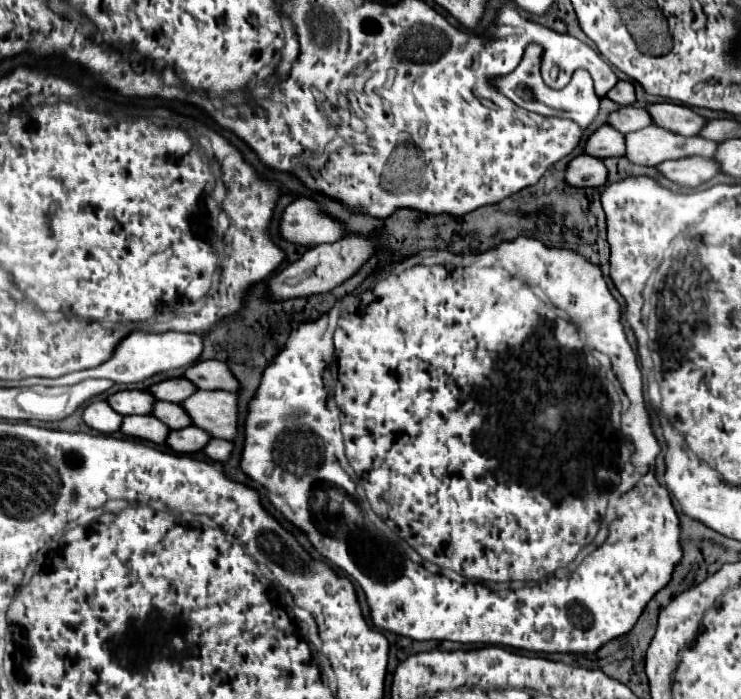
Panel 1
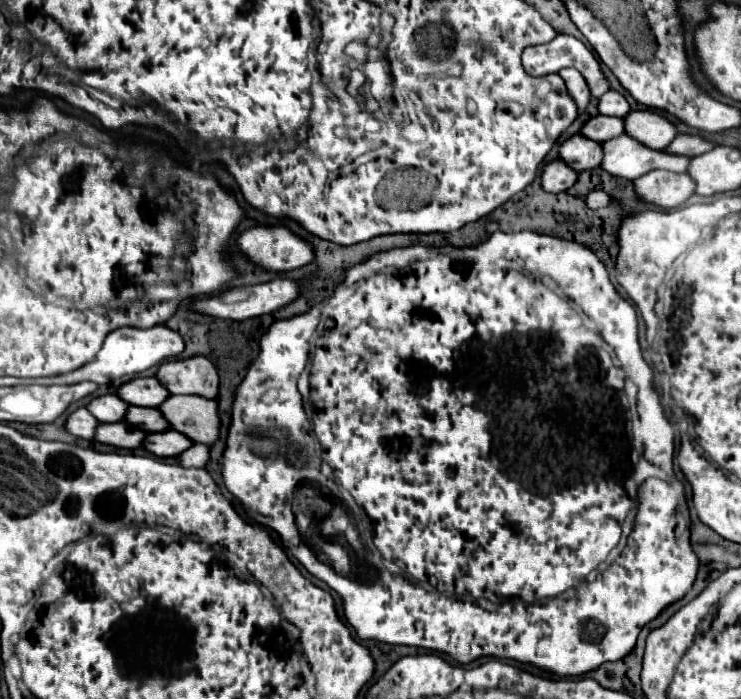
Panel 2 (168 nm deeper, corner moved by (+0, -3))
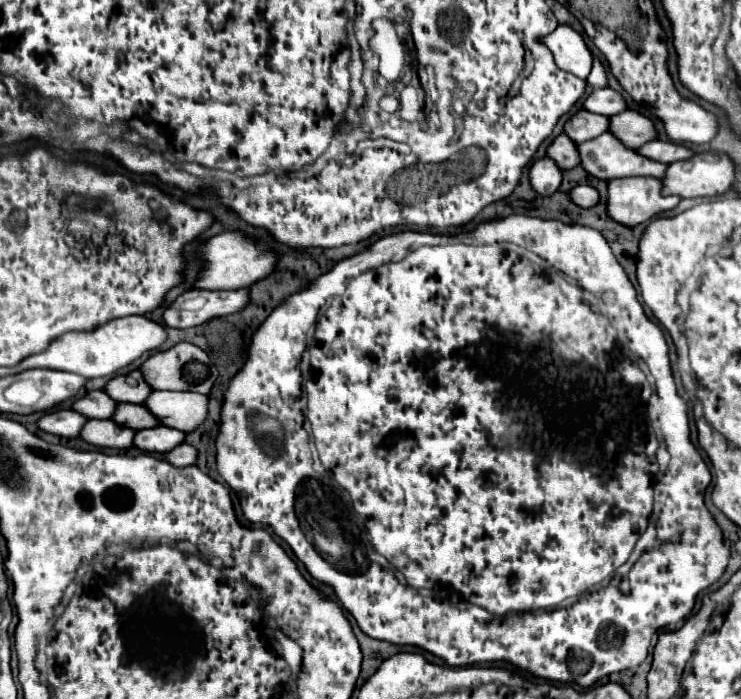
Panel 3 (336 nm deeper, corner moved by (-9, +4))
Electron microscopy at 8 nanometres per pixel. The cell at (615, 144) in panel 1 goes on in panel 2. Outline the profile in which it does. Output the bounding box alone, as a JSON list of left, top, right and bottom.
[559,134,603,172]

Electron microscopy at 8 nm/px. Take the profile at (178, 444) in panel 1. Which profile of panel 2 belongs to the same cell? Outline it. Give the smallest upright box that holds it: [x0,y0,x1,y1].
[143,430,191,458]

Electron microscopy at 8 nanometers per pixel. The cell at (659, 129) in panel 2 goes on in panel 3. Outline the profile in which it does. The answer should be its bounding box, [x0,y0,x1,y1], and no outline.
[610,109,656,149]

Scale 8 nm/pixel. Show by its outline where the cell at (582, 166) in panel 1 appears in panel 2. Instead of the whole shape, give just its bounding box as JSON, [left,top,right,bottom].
[541,160,577,194]

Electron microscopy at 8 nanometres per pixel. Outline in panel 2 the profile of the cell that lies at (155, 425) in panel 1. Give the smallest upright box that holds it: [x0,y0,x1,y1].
[95,422,145,448]

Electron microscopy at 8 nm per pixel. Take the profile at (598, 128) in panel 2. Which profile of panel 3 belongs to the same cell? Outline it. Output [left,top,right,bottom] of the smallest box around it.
[564,111,608,143]

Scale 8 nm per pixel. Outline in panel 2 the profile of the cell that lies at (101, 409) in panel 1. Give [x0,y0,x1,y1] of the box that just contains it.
[65,408,97,440]

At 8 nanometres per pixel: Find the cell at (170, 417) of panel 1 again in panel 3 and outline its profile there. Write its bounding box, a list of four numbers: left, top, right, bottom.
[112,403,160,431]

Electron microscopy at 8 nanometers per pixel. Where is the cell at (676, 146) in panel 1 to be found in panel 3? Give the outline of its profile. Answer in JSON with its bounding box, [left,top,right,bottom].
[578,133,668,179]

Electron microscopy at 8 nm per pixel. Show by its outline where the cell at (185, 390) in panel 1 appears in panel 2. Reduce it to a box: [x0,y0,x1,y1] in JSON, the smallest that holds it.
[117,378,169,408]

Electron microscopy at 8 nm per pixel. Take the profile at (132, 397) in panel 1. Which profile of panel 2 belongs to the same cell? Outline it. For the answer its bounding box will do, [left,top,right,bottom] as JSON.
[87,394,127,422]

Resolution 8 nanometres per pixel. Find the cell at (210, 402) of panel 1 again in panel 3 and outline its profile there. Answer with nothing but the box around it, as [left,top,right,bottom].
[144,391,208,431]

